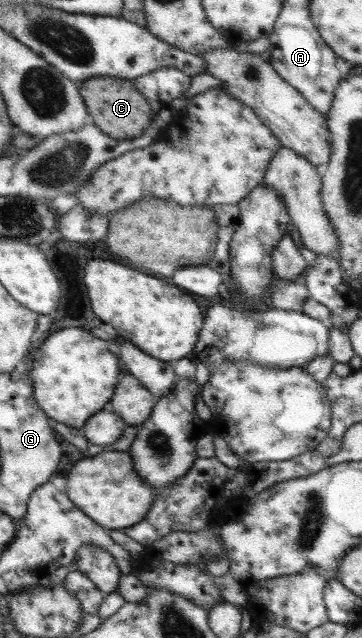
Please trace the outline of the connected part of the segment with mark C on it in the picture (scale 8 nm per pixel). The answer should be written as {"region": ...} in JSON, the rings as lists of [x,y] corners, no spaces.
{"region":[[[93,77],[82,81],[78,89],[97,128],[101,128],[111,138],[135,138],[150,126],[153,119],[156,119],[156,112],[130,80],[119,77]]]}

